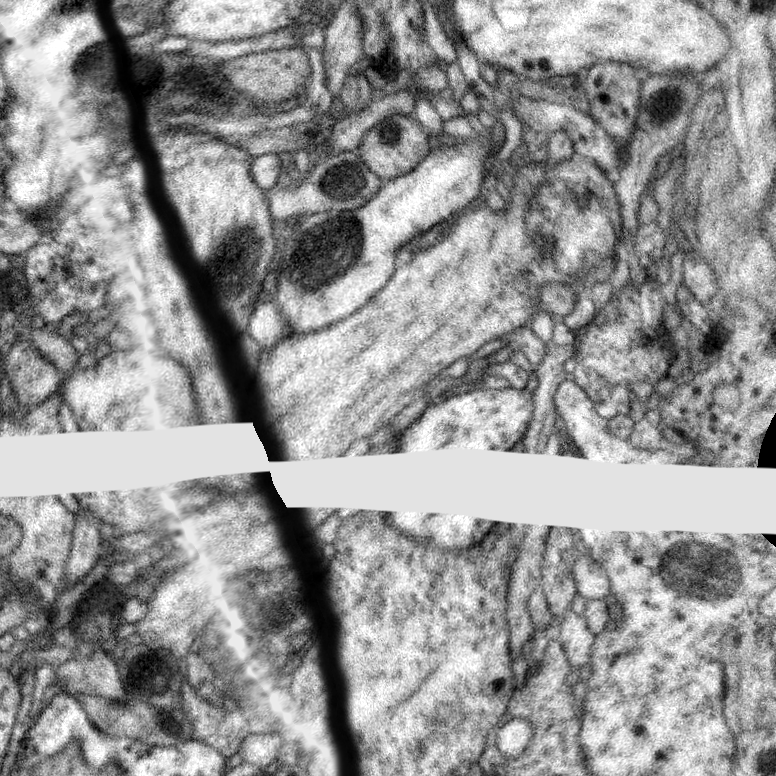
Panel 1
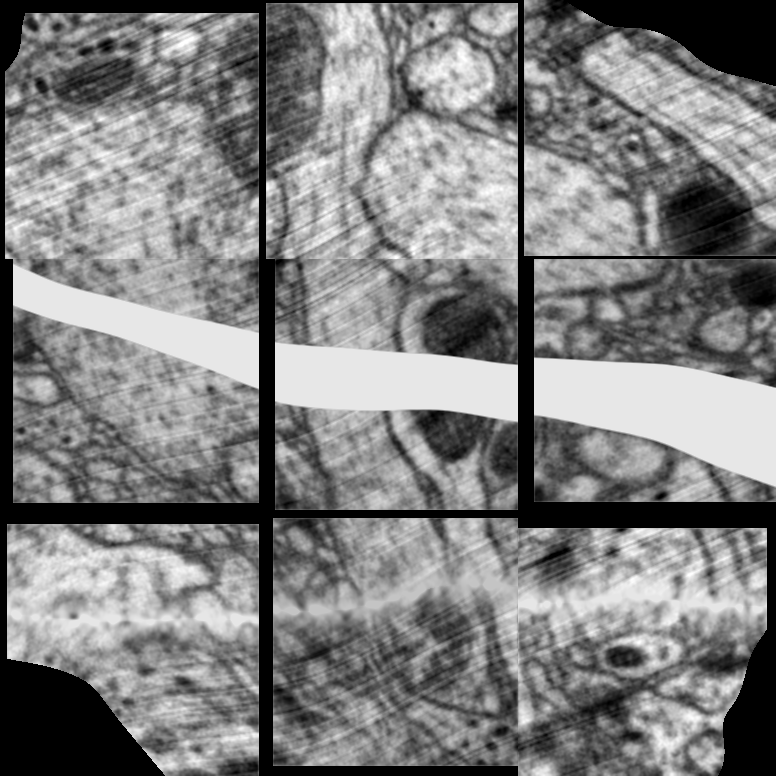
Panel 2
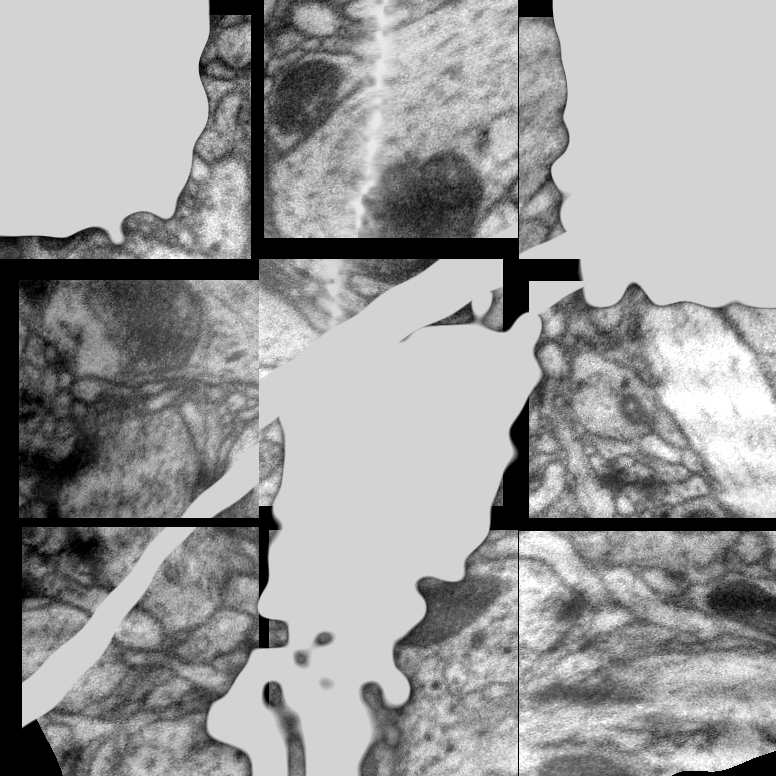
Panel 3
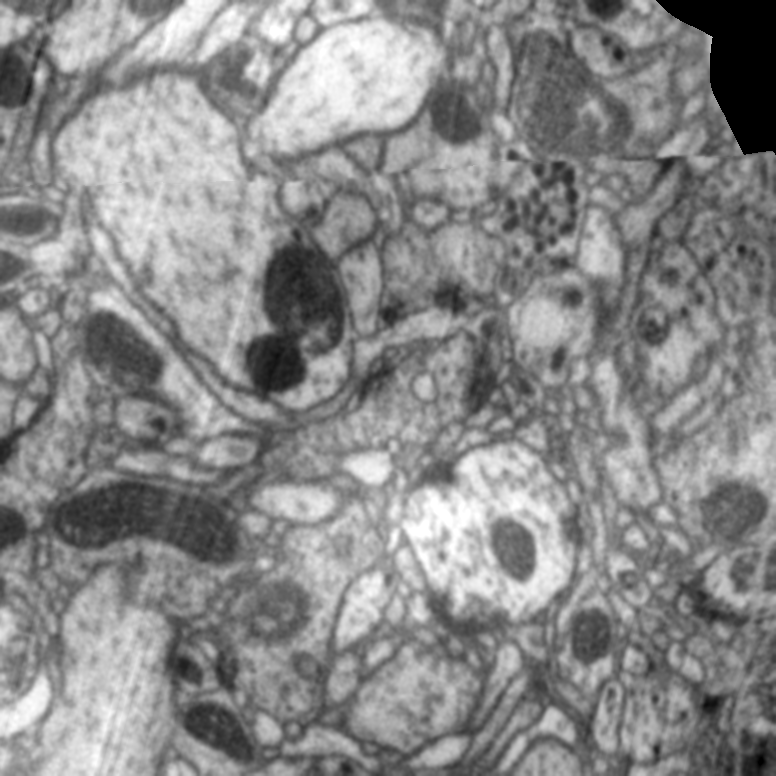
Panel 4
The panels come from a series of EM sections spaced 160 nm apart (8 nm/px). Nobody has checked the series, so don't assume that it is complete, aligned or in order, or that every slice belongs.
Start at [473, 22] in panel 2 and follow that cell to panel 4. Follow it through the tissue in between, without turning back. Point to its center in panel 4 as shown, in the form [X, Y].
[14, 355]

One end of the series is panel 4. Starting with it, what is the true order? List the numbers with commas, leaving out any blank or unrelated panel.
4, 3, 1, 2

